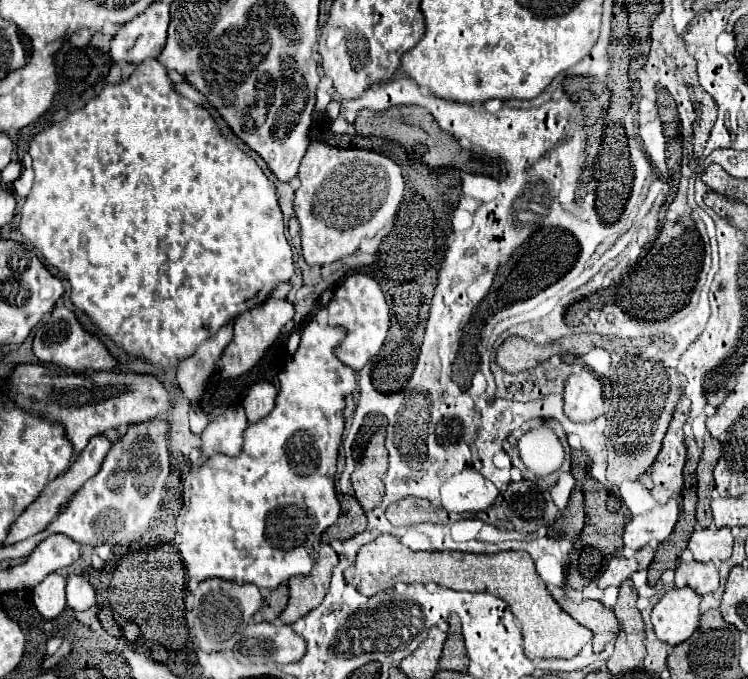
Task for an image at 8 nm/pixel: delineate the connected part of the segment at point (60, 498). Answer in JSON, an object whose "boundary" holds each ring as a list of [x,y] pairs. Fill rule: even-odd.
{"boundary":[[[104,434],[94,436],[94,438],[88,442],[88,446],[84,448],[84,452],[78,454],[78,458],[72,462],[72,466],[70,466],[62,476],[58,476],[54,482],[50,482],[50,484],[46,486],[46,490],[42,492],[42,496],[40,496],[30,508],[26,508],[26,512],[22,512],[22,516],[14,522],[14,528],[10,528],[10,536],[6,538],[6,546],[8,546],[8,544],[14,544],[14,542],[20,542],[20,540],[26,540],[28,536],[34,536],[34,534],[42,532],[42,530],[56,518],[56,514],[60,512],[60,506],[64,506],[64,504],[74,496],[74,492],[76,492],[88,478],[92,478],[92,476],[100,470],[100,466],[102,466],[102,462],[104,462],[104,458],[106,458],[106,454],[108,454],[110,448],[112,448],[112,440],[110,440],[108,436],[104,436]]]}

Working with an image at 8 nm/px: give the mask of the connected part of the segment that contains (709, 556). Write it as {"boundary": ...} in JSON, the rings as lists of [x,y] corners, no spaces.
{"boundary":[[[696,528],[688,548],[698,562],[726,560],[732,554],[732,532],[730,528]]]}

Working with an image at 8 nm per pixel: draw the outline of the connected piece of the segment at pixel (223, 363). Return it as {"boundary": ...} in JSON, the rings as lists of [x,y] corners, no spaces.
{"boundary":[[[270,298],[264,304],[260,304],[258,308],[238,316],[238,320],[234,324],[234,338],[232,338],[230,346],[226,348],[226,352],[222,354],[222,360],[218,362],[220,374],[224,378],[238,378],[240,374],[254,368],[256,362],[262,358],[262,354],[268,350],[268,346],[278,338],[280,328],[286,322],[290,322],[292,316],[294,316],[294,306],[286,300],[276,300],[276,298]]]}

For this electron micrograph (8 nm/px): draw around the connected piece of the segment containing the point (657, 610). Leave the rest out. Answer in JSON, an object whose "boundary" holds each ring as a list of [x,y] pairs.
{"boundary":[[[672,588],[652,610],[652,626],[656,636],[676,646],[692,636],[700,618],[700,596],[692,588]]]}

